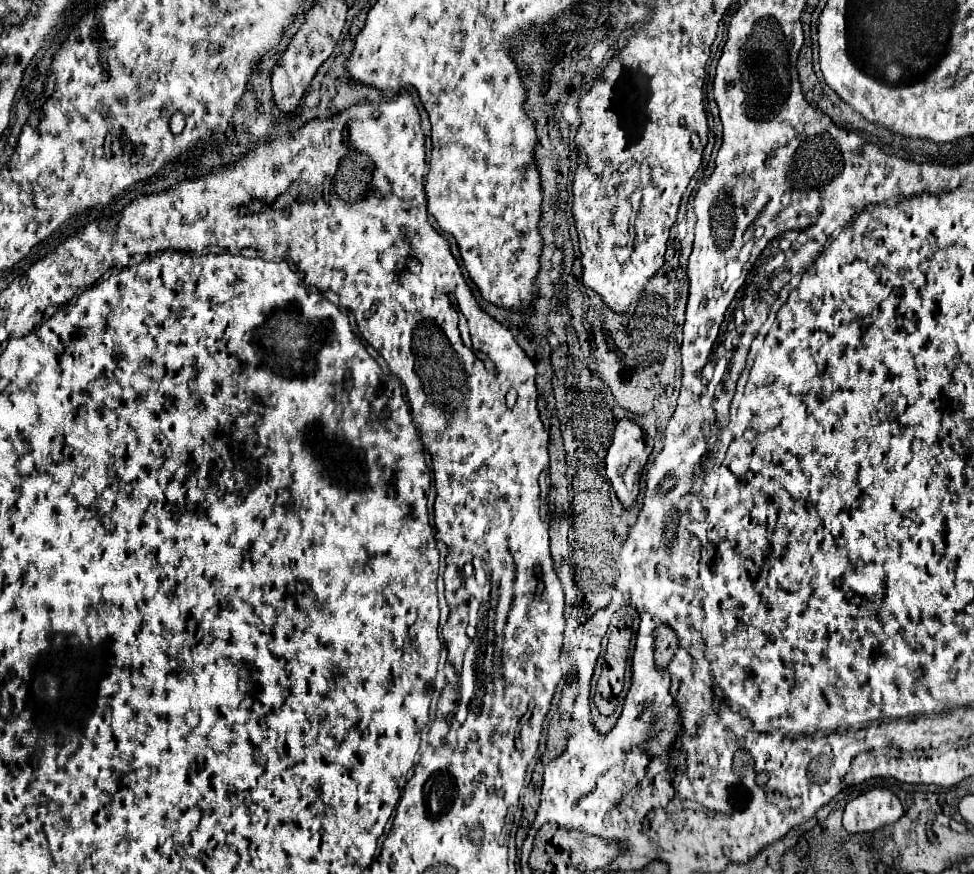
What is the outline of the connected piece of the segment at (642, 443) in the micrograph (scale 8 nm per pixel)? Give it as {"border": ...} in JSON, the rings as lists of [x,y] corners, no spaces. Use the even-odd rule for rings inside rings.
{"border":[[[619,419],[619,423],[615,423],[613,441],[607,451],[605,463],[607,463],[607,477],[625,507],[631,507],[639,495],[639,477],[641,477],[639,473],[643,473],[651,451],[653,451],[653,439],[633,419]]]}

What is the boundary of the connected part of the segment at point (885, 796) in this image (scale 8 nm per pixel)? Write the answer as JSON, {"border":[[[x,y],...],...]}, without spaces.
{"border":[[[869,789],[851,799],[843,811],[843,827],[849,833],[875,831],[895,823],[903,813],[903,805],[889,789]]]}

